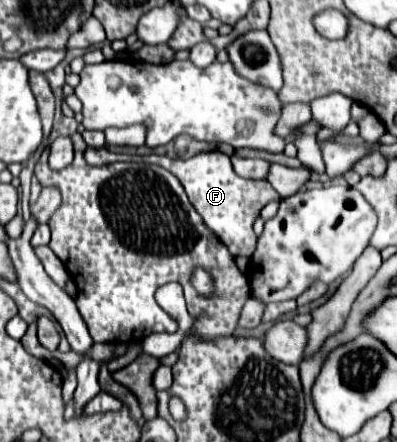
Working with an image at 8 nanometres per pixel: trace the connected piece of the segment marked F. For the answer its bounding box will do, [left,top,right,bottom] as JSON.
[145,152,279,258]

